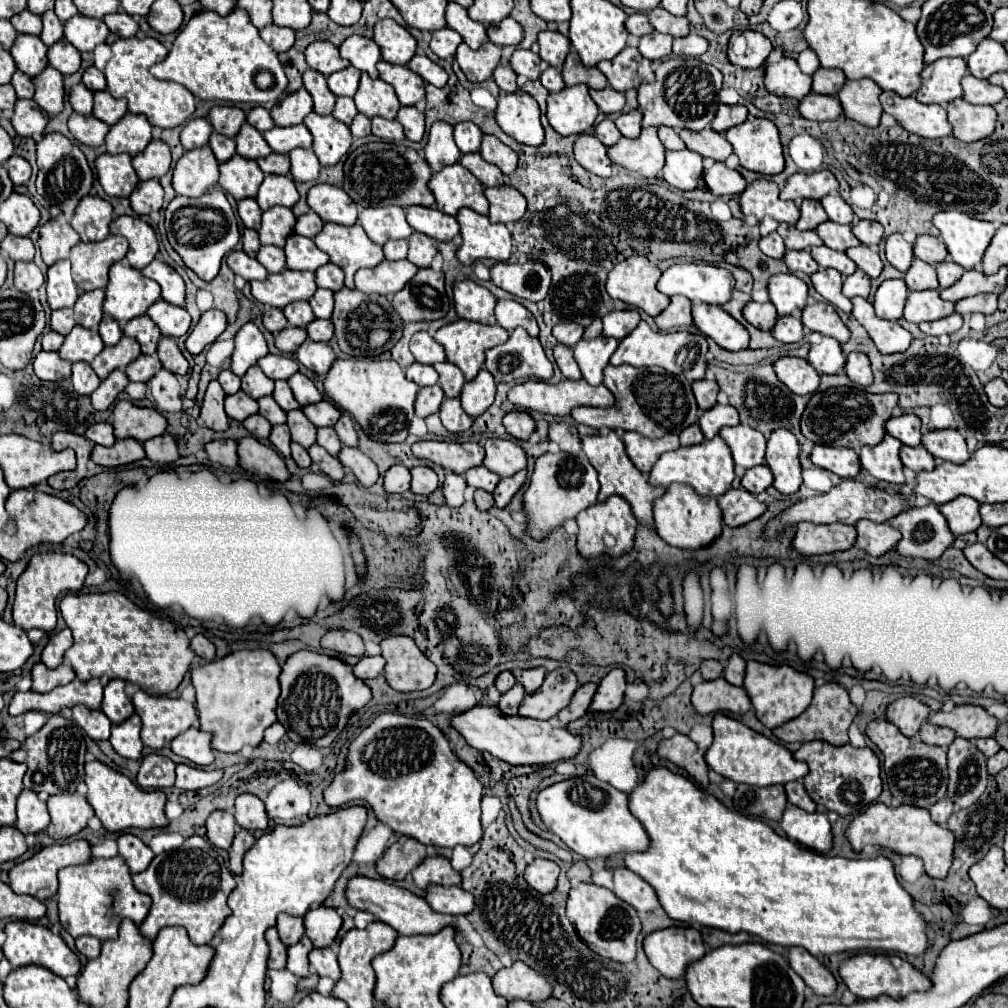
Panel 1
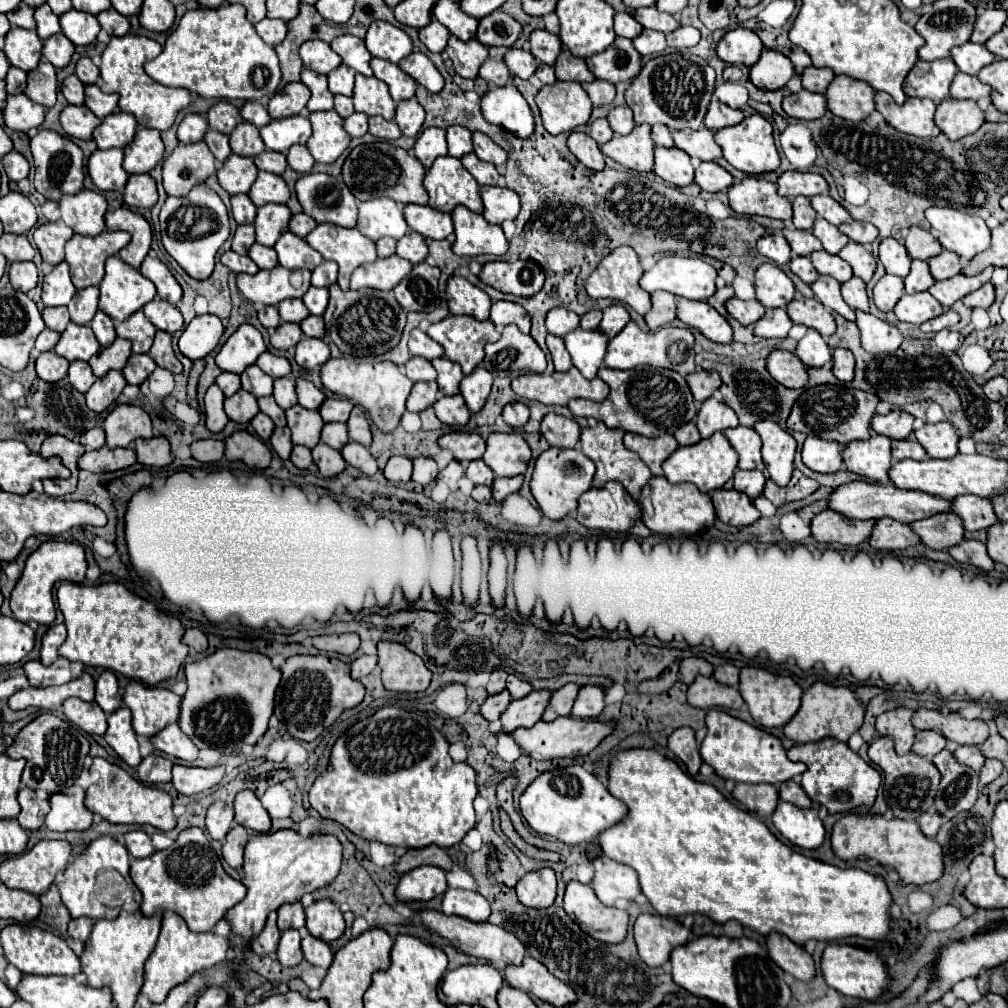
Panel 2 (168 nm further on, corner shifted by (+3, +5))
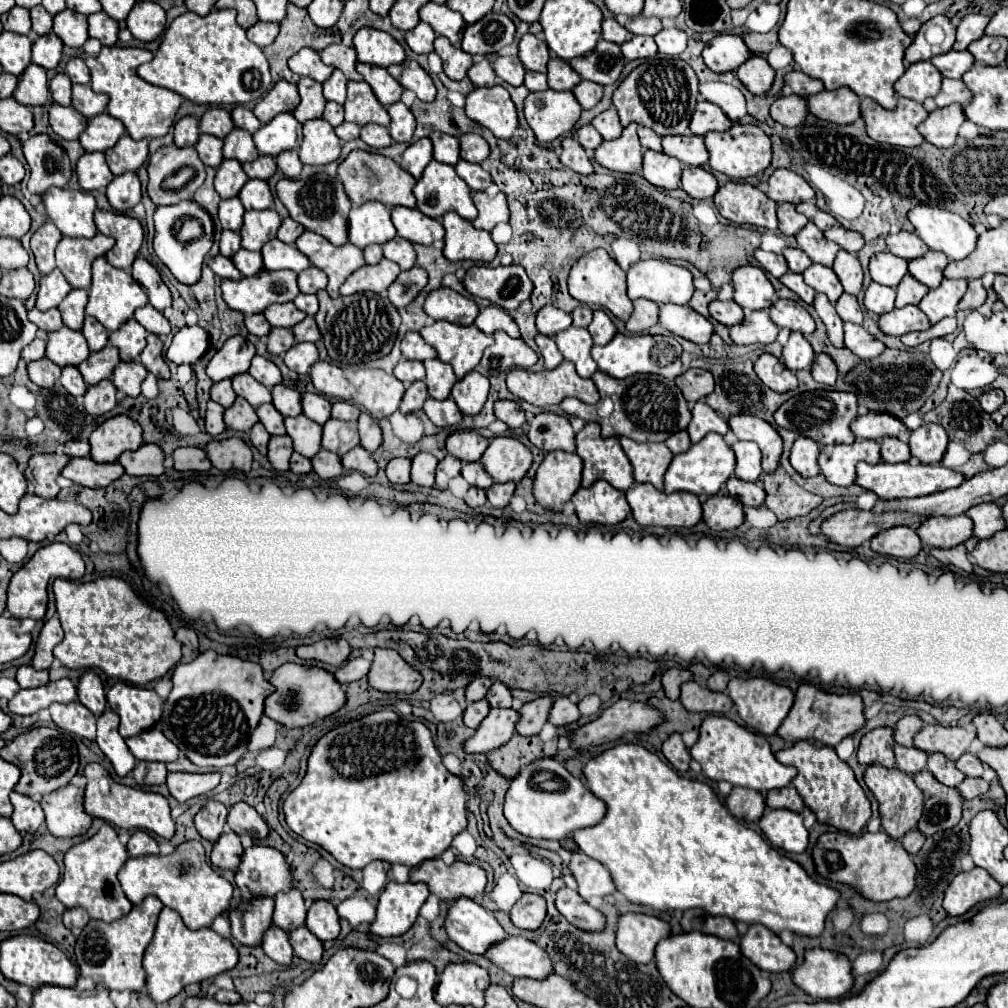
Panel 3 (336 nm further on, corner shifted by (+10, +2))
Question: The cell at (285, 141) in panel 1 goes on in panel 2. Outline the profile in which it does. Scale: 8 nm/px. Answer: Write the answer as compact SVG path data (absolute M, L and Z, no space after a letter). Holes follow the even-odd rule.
M303 115L273 119L261 129L261 139L269 151L285 153L295 143L305 143L311 137L311 123Z

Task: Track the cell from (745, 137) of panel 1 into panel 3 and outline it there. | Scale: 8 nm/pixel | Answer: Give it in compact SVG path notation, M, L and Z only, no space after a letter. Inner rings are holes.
M734 124L726 132L708 132L704 136L706 148L710 150L710 166L712 170L728 174L732 180L742 180L748 176L756 176L764 172L770 164L772 158L772 148L770 148L770 138L766 132L756 126L756 124Z

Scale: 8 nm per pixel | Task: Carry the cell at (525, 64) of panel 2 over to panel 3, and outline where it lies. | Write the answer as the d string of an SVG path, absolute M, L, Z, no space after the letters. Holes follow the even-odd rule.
M498 56L494 62L494 70L504 82L512 86L520 86L524 82L526 68L518 56Z

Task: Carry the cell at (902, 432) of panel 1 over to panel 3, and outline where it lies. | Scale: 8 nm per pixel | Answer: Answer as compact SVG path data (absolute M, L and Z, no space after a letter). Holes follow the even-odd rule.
M868 412L864 416L858 416L852 422L852 432L856 438L868 438L868 440L876 440L882 442L886 436L894 436L898 438L900 434L908 432L906 424L896 418L896 416L888 416L888 414L878 414L878 412Z

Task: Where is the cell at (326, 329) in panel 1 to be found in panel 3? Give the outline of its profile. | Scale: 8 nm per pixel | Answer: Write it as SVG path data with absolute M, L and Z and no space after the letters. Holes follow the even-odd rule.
M306 316L306 320L302 320L300 324L294 326L294 336L296 336L296 342L318 342L320 332L318 332L316 320Z

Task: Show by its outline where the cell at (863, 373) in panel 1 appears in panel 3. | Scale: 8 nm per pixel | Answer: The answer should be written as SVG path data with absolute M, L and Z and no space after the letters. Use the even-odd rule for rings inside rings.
M818 354L814 358L814 364L812 364L812 376L814 376L814 380L818 380L822 384L834 386L836 384L836 378L838 378L834 360L828 354Z

